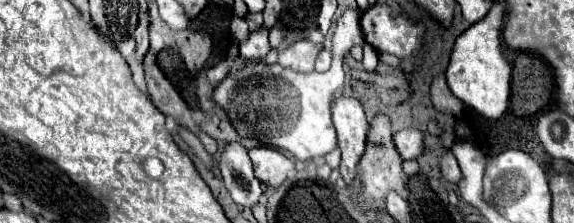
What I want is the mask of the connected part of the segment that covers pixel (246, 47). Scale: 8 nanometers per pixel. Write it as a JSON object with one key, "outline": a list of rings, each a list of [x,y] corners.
{"outline":[[[261,26],[261,30],[257,30],[257,32],[251,32],[249,40],[241,46],[239,54],[247,60],[265,60],[271,50],[267,34],[269,34],[269,30],[265,26]]]}

